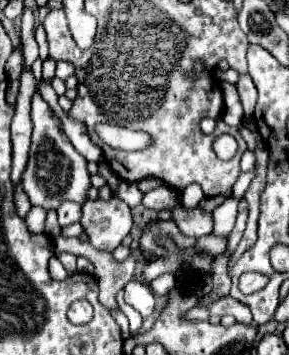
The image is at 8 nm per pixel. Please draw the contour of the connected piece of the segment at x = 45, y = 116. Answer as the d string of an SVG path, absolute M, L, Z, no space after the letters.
M35 92L31 100L31 120L33 120L33 138L29 150L29 162L23 172L23 188L33 206L41 206L45 210L59 208L61 202L73 200L83 204L87 198L87 190L91 188L87 160L73 148L69 138L63 132L61 120L53 114L49 104Z

